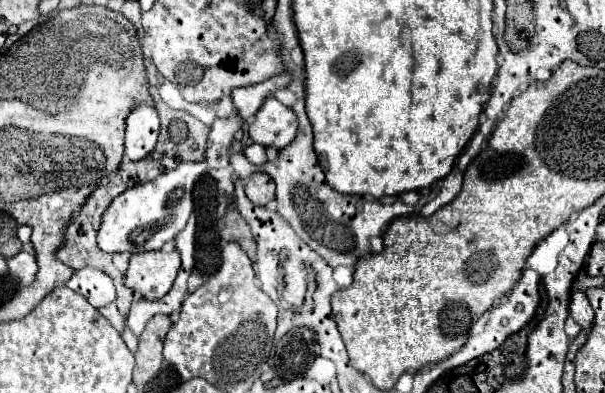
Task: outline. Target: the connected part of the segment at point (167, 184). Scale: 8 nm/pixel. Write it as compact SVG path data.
M233 112L231 118L221 120L217 118L211 126L211 134L207 140L205 158L201 162L181 162L175 170L161 174L159 178L137 184L129 190L125 190L111 206L107 208L107 214L103 214L103 226L99 228L97 242L103 252L149 252L149 250L161 250L165 242L173 240L187 224L187 218L191 214L191 192L193 184L199 180L199 176L227 168L227 148L231 146L233 134L241 128L241 118Z

